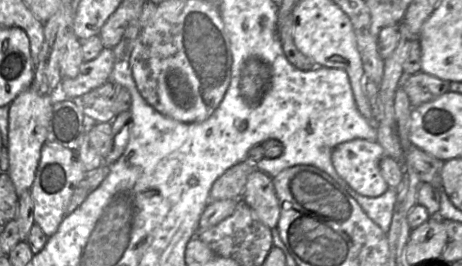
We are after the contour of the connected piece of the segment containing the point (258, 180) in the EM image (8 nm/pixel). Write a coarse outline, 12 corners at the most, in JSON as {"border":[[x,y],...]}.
{"border":[[254,169],[242,199],[270,229],[280,203],[272,178]]}

